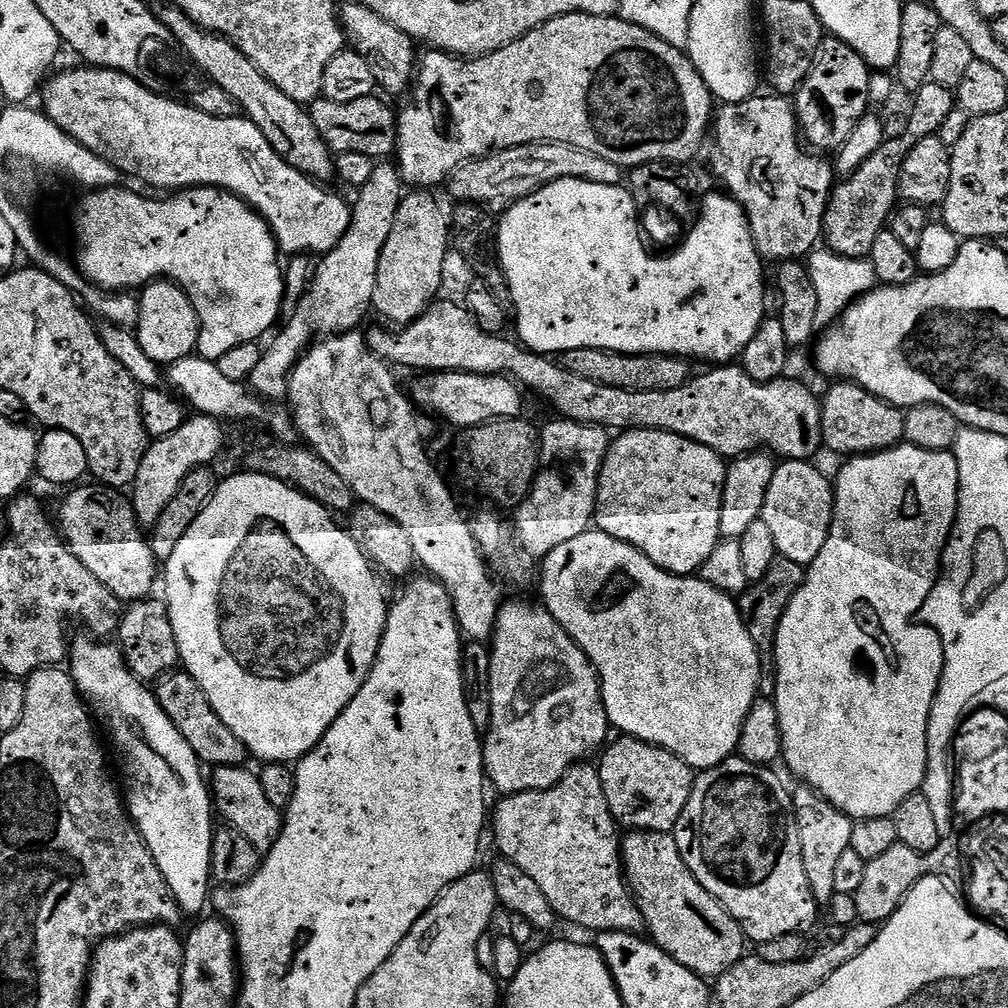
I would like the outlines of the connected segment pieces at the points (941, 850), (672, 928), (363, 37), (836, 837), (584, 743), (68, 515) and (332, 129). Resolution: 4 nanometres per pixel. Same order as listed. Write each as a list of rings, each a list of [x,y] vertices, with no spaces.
[[[948,838],[941,839],[940,845],[929,852],[919,852],[918,850],[910,850],[910,846],[905,844],[895,844],[890,846],[890,850],[886,850],[886,854],[881,854],[879,858],[874,858],[866,863],[866,878],[862,878],[862,886],[858,886],[856,891],[856,905],[858,906],[858,921],[861,924],[881,925],[885,920],[889,920],[898,910],[901,900],[906,898],[906,894],[918,882],[922,882],[922,878],[927,876],[940,876],[942,870],[940,868],[952,868],[956,864],[956,856],[952,853],[953,841]]]
[[[629,831],[622,840],[624,874],[653,944],[694,974],[718,978],[746,954],[740,923],[698,882],[678,850],[675,835]]]
[[[362,2],[348,4],[339,9],[340,25],[344,27],[344,34],[351,51],[362,54],[374,73],[377,85],[381,89],[385,88],[389,92],[387,95],[400,96],[404,91],[411,89],[414,84],[414,73],[418,68],[418,51],[417,45],[402,30],[390,26],[386,18],[374,14]]]
[[[800,786],[792,792],[792,809],[798,826],[798,842],[802,846],[802,866],[806,866],[806,882],[810,882],[817,905],[826,906],[836,893],[834,874],[838,870],[838,858],[850,848],[854,821],[807,786]]]
[[[505,599],[500,605],[496,629],[490,641],[492,721],[482,740],[484,775],[487,783],[491,787],[493,784],[504,796],[546,790],[554,786],[569,768],[592,758],[588,756],[595,757],[609,739],[610,725],[602,702],[600,680],[590,658],[586,658],[578,642],[574,642],[574,638],[562,630],[547,608],[536,604],[528,600]]]
[[[100,484],[79,485],[60,504],[56,522],[68,548],[121,603],[147,599],[158,582],[160,564],[137,516],[132,501],[121,491]]]
[[[373,94],[366,98],[357,98],[354,102],[330,102],[326,99],[312,101],[310,111],[318,134],[328,143],[333,153],[353,152],[366,154],[373,158],[388,158],[396,150],[397,113],[387,104],[387,99],[379,100]]]

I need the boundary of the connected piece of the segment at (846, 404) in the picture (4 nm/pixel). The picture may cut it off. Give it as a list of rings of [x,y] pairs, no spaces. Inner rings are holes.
[[[836,382],[825,396],[822,396],[823,447],[837,452],[843,458],[866,456],[869,452],[885,452],[904,440],[906,422],[904,412],[882,398],[870,394],[860,384]]]

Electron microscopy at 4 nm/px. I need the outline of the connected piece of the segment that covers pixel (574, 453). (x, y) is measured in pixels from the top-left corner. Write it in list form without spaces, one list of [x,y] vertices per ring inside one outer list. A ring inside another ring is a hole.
[[[555,419],[542,428],[540,437],[540,459],[547,464],[536,473],[536,481],[532,484],[527,500],[514,512],[516,535],[524,551],[532,558],[548,556],[554,546],[562,546],[562,542],[570,542],[570,538],[578,538],[578,534],[593,527],[600,467],[604,465],[610,443],[609,429],[597,428],[595,424],[580,424],[576,420]]]

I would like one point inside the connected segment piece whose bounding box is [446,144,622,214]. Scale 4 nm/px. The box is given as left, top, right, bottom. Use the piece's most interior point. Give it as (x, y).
(495, 182)

